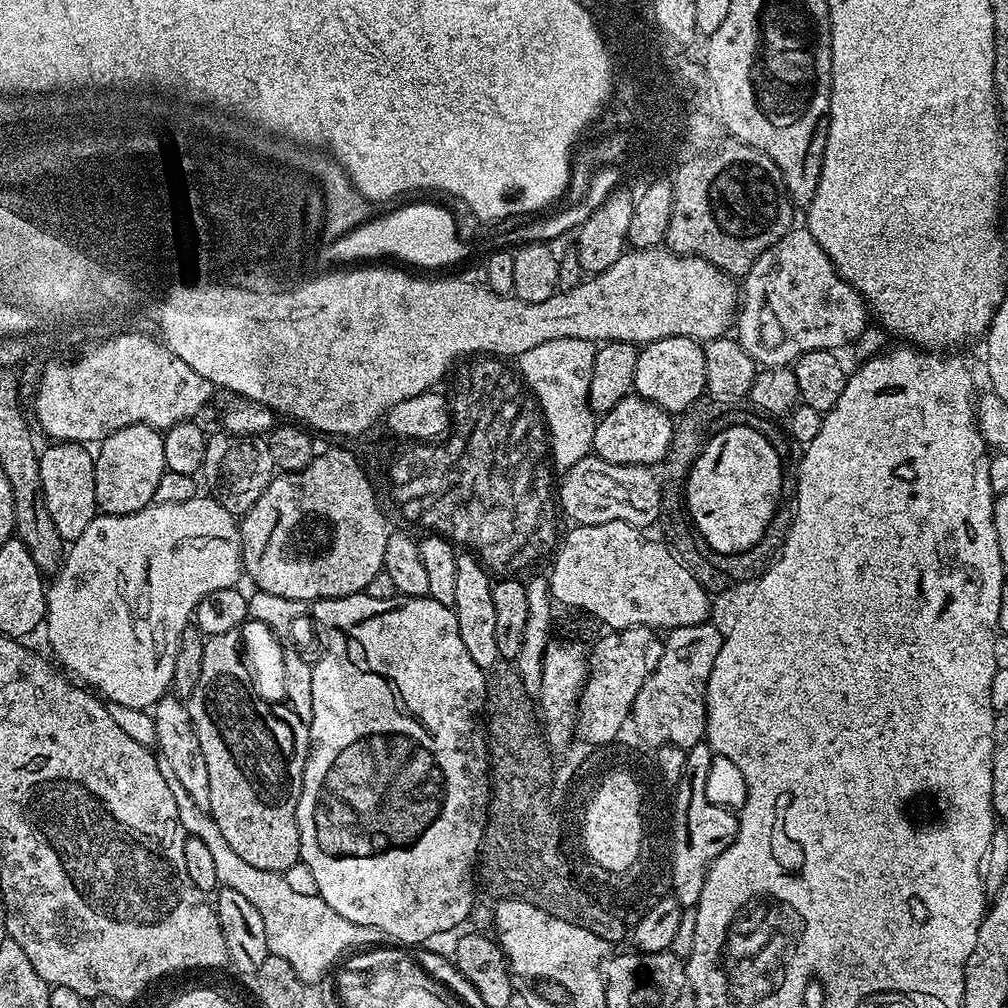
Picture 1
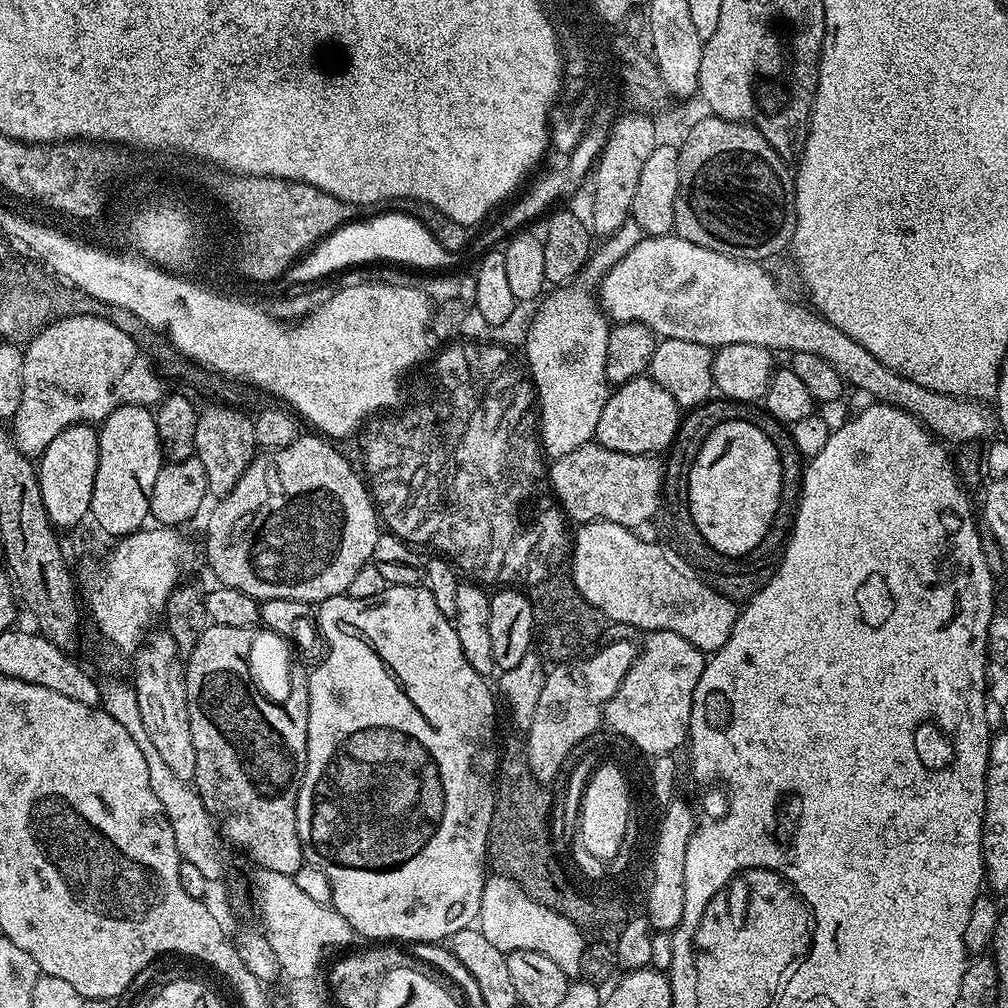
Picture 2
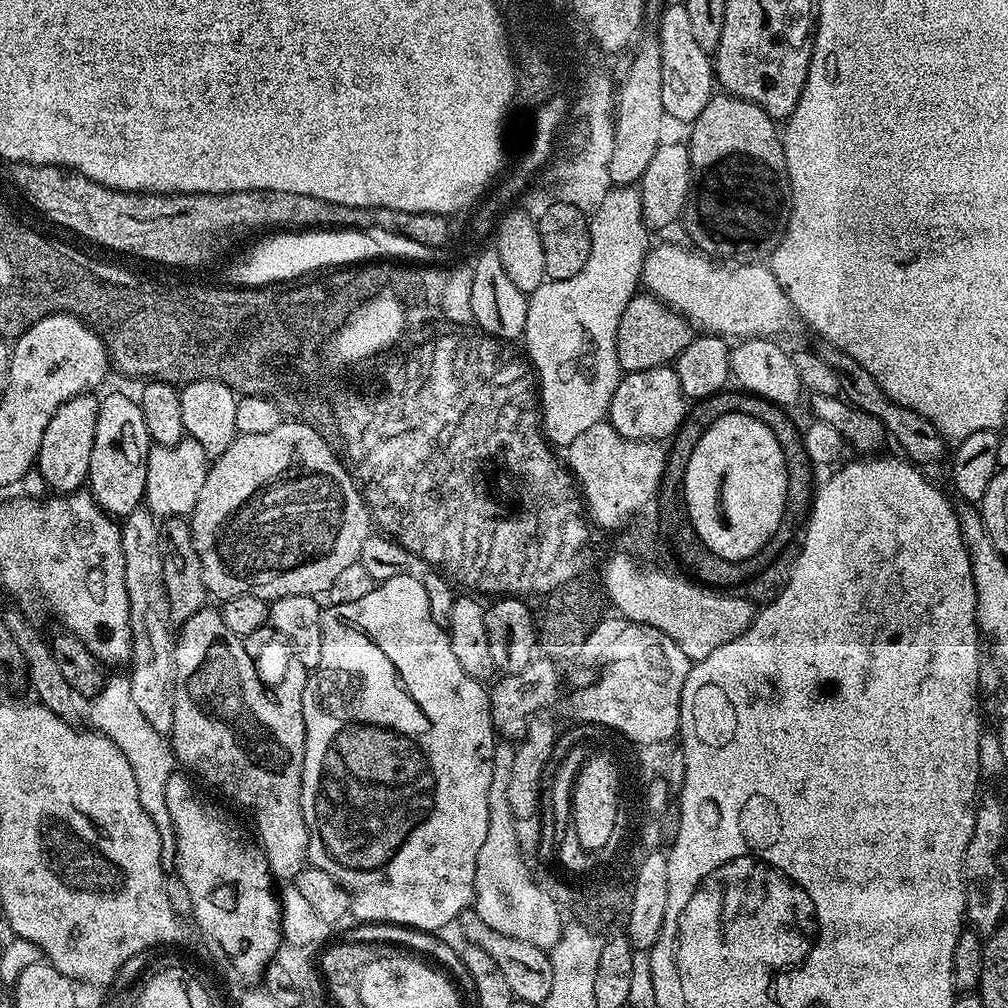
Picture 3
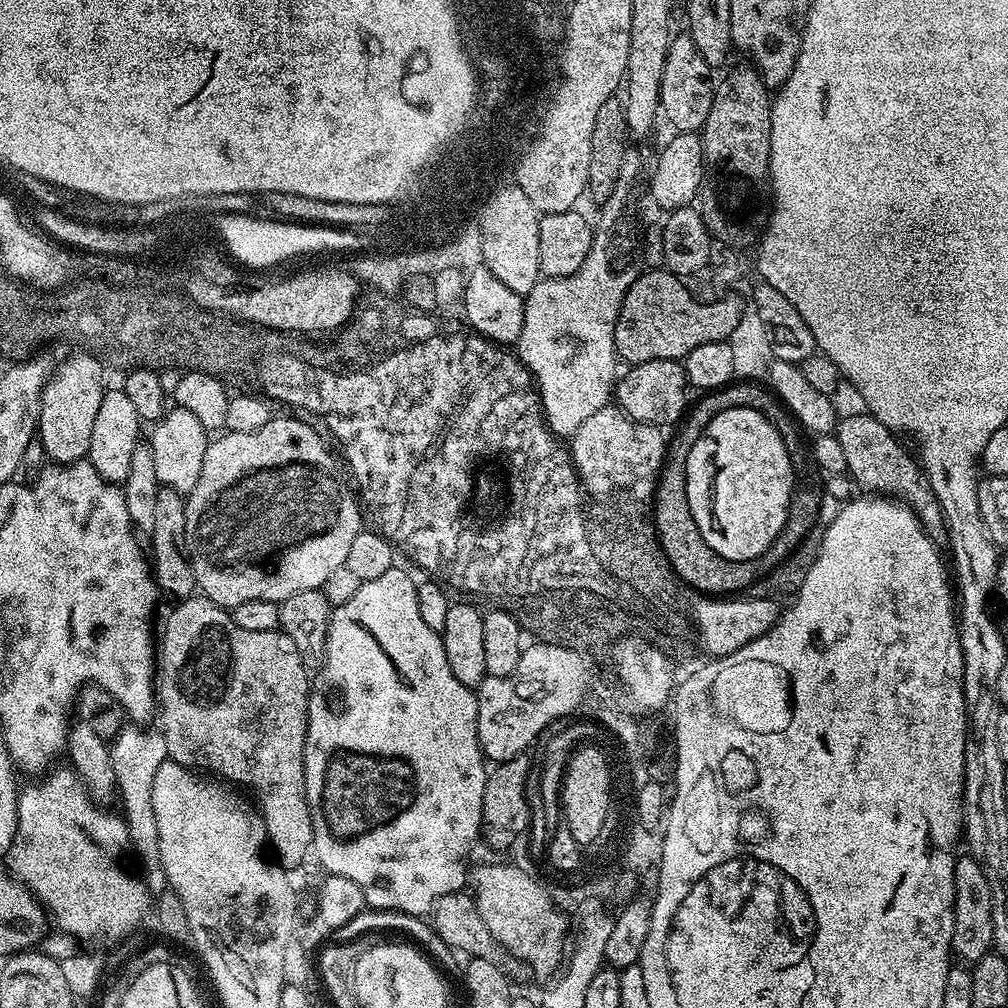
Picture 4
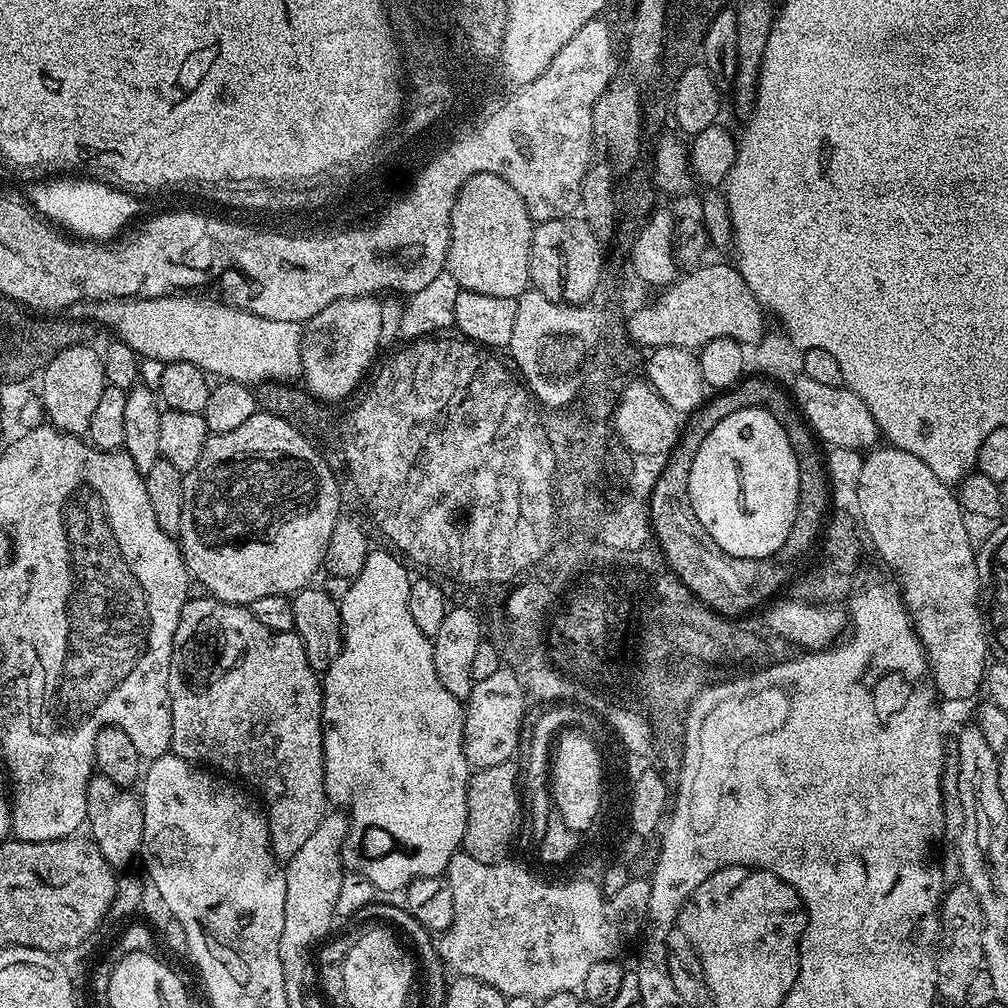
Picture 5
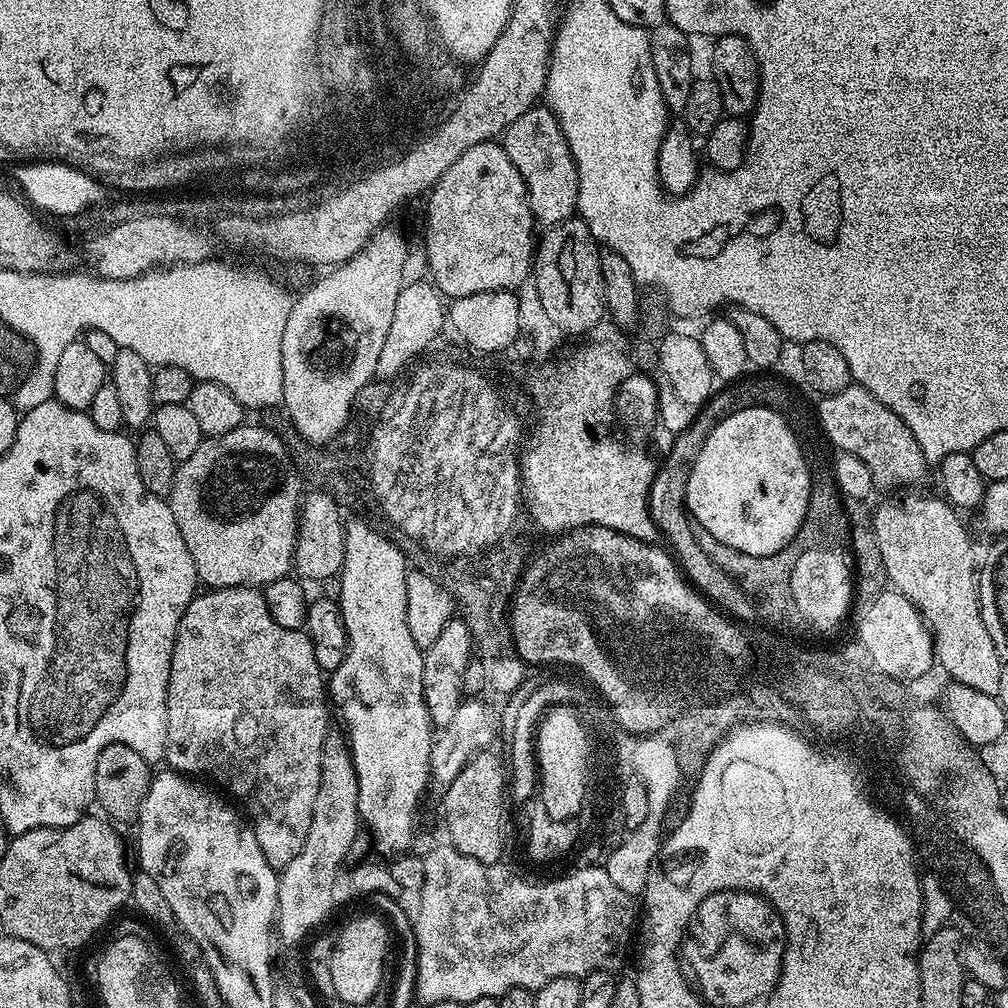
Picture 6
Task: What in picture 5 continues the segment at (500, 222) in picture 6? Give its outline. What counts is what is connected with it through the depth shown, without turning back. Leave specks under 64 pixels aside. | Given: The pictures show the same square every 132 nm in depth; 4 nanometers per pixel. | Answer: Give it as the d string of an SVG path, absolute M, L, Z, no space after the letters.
M491 170L474 173L452 201L447 272L454 276L457 286L463 291L516 300L530 288L528 263L530 262L533 227L534 221L526 210L526 202L522 202L522 198L518 198L518 190L514 190L514 186L510 186L510 182L506 182Z

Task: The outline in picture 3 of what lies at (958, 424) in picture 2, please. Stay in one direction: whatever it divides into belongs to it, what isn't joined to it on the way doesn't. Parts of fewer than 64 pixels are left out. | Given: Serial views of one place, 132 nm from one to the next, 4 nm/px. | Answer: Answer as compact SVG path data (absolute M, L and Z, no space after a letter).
M680 244L655 245L644 259L642 284L657 300L679 312L693 329L725 338L780 338L791 326L792 304L784 288L778 286L771 267L760 262L721 266L715 259L688 248Z

